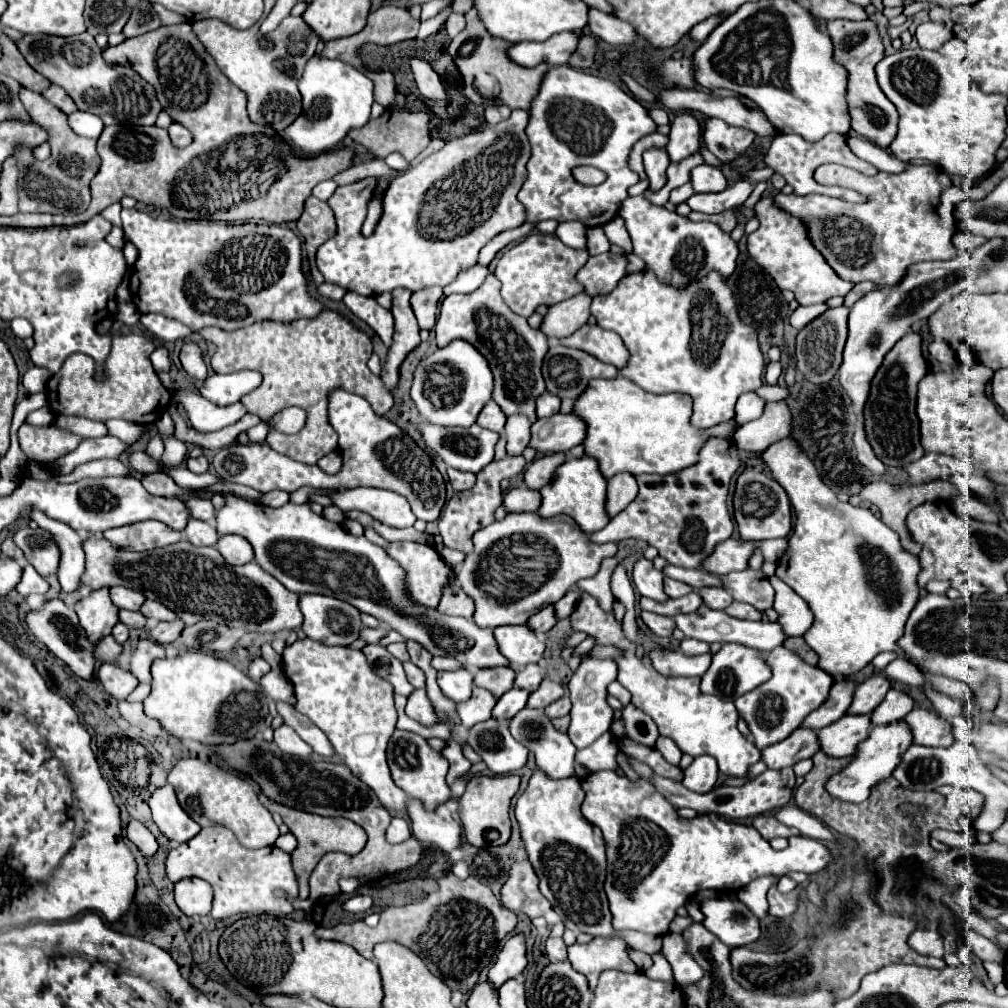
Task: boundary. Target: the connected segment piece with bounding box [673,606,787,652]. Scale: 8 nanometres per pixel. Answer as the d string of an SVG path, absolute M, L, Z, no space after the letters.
M701 606L699 612L693 612L693 614L677 614L675 618L675 624L685 632L685 636L689 638L697 638L697 640L705 640L705 642L743 642L747 646L755 646L755 648L761 648L761 650L767 650L771 652L775 646L781 646L783 640L787 638L781 630L779 624L775 622L751 622L751 620L739 620L739 618L733 618L729 614L725 614L723 610L713 610L709 606Z

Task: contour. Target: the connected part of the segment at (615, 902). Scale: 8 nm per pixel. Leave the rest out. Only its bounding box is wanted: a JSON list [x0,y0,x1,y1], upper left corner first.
[583,772,833,987]

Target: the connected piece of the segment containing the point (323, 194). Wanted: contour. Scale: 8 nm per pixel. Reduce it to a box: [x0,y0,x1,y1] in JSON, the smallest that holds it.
[313,180,337,200]

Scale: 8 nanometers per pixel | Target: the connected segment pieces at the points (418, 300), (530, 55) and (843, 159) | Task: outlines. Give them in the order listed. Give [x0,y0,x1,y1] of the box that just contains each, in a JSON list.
[[410,286,443,330],[511,32,579,68],[765,134,879,204]]

